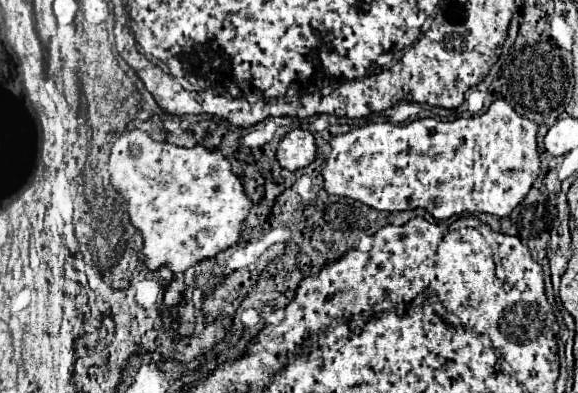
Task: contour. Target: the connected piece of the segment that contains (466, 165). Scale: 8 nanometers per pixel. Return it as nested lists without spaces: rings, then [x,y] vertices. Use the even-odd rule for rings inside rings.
[[[495,100],[481,116],[437,122],[433,118],[409,124],[367,124],[331,140],[331,154],[323,168],[325,190],[329,194],[359,200],[375,210],[397,212],[425,208],[433,218],[445,220],[463,212],[487,212],[509,216],[523,202],[539,176],[537,126],[521,118],[505,100]]]

